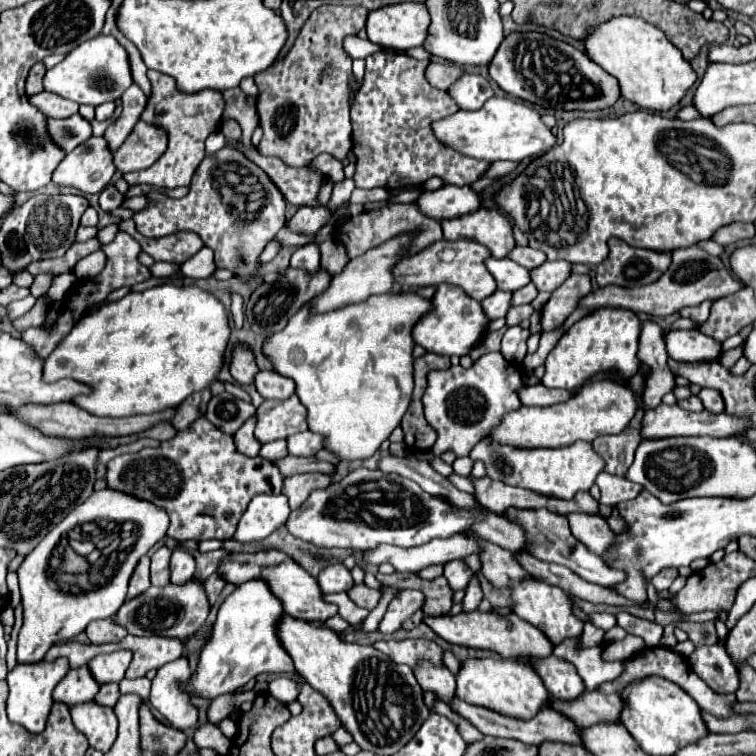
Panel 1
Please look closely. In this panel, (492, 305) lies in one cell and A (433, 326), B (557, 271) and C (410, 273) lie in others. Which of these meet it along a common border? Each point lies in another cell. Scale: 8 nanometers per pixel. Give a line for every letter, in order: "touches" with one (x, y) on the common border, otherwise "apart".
A: touches (483, 312)
B: apart
C: touches (488, 295)

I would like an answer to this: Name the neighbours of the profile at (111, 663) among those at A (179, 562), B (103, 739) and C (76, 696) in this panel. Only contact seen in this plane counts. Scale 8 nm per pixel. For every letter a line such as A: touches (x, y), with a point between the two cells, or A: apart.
A: apart
B: apart
C: touches (92, 675)

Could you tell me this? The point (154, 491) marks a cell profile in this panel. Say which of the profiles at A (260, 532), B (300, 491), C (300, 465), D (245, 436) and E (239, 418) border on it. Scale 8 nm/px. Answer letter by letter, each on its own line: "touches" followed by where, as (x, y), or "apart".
A: touches (247, 506)
B: touches (282, 484)
C: touches (278, 470)
D: touches (240, 451)
E: touches (217, 426)

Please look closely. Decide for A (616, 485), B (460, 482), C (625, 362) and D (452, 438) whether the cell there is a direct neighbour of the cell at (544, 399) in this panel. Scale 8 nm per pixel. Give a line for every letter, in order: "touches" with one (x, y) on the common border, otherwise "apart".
A: apart
B: apart
C: touches (557, 388)
D: touches (519, 396)

